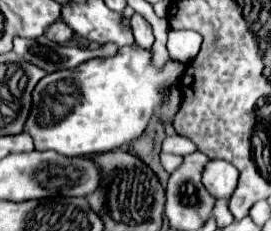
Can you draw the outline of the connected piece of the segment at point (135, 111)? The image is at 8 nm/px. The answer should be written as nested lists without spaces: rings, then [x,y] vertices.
[[[131,44],[119,48],[111,58],[95,58],[75,70],[47,74],[31,94],[33,106],[25,132],[33,138],[35,150],[55,150],[63,156],[93,156],[127,146],[139,138],[149,124],[155,106],[161,104],[159,86],[177,84],[185,64],[169,60],[163,72],[151,66],[151,52]]]

